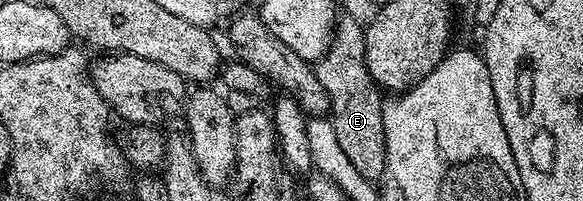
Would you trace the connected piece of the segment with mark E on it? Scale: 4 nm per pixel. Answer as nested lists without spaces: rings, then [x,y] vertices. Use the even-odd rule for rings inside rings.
[[[341,17],[336,23],[332,42],[314,69],[328,97],[330,121],[342,152],[358,168],[363,178],[377,180],[385,177],[386,132],[384,131],[384,102],[380,88],[372,81],[366,64],[365,27],[352,18]]]

